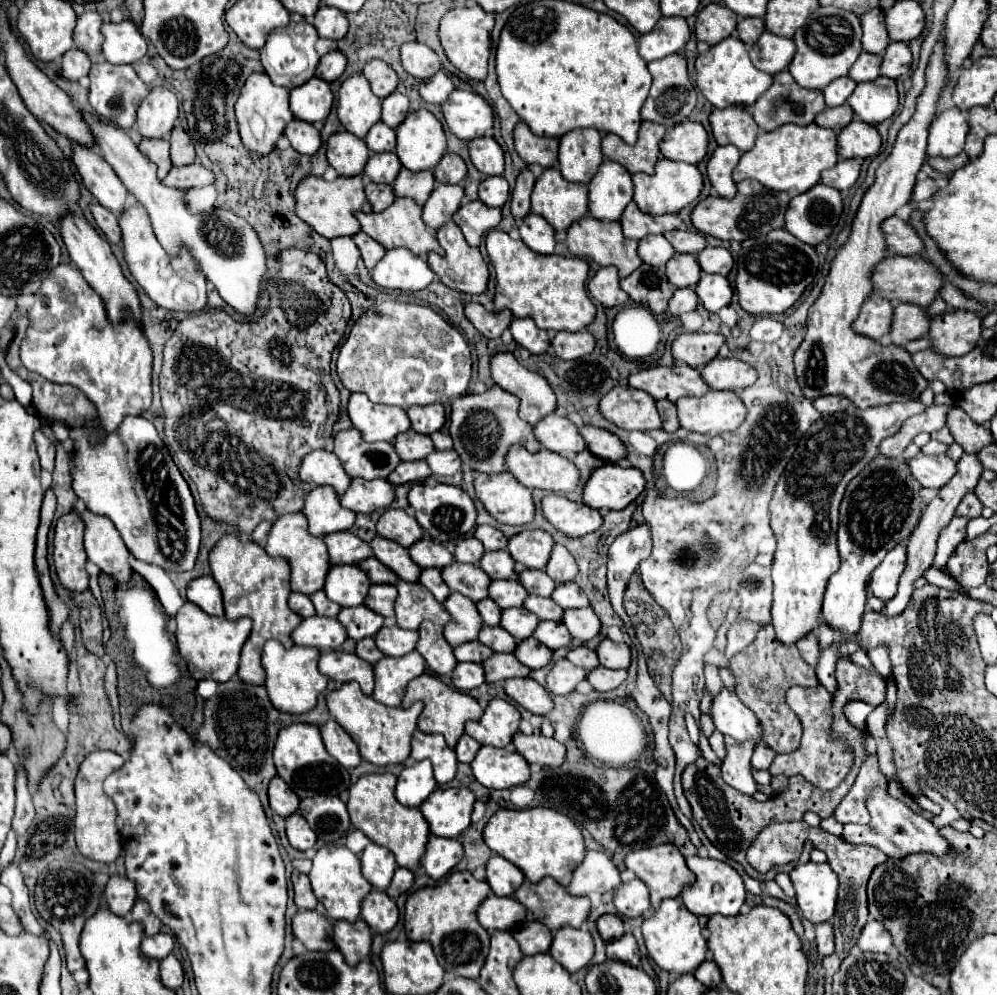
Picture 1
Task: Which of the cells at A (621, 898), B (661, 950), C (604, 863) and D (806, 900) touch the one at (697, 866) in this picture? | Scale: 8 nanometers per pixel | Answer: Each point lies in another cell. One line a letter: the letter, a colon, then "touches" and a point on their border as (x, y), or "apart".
A: apart
B: touches (687, 908)
C: apart
D: apart

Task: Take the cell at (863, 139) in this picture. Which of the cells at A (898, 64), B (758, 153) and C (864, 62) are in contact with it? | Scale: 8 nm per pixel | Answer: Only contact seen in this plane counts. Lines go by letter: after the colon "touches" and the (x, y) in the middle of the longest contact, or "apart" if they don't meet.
A: apart
B: touches (836, 146)
C: apart

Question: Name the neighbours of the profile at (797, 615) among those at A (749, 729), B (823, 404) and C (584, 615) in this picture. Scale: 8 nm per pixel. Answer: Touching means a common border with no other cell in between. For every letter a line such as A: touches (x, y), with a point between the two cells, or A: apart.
A: apart
B: touches (836, 412)
C: apart

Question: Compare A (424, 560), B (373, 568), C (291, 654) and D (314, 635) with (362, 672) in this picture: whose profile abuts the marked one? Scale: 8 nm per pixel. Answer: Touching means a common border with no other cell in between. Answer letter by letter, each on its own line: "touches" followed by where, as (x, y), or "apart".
A: apart
B: apart
C: touches (322, 672)
D: touches (329, 649)

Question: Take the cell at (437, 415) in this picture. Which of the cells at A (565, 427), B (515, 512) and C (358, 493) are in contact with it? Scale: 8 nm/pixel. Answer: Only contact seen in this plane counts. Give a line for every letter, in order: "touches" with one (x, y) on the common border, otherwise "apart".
A: apart
B: apart
C: apart

